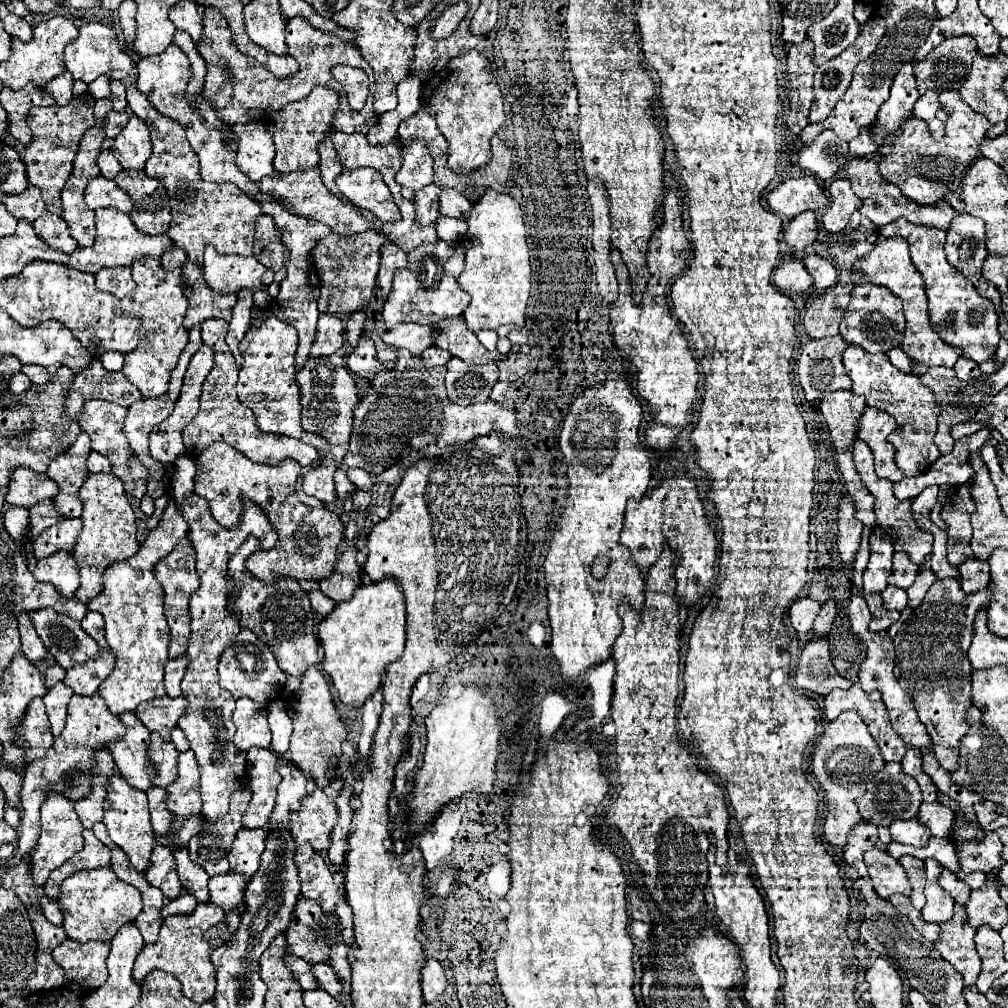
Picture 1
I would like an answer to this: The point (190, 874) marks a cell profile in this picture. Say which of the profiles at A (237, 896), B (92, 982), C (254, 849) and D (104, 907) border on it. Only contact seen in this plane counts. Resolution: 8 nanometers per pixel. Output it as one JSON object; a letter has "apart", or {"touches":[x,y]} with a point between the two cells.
{"A":{"touches":[209,888]},"B":"apart","C":"apart","D":"apart"}

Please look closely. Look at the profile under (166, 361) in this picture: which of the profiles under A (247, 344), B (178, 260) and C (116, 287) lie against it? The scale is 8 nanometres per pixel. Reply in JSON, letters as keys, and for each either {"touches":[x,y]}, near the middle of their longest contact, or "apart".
{"A":"apart","B":{"touches":[168,269]},"C":{"touches":[133,282]}}

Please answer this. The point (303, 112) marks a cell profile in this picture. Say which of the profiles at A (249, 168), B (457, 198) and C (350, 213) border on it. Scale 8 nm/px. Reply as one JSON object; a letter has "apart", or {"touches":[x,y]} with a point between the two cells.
{"A":{"touches":[273,144]},"B":"apart","C":{"touches":[297,169]}}

